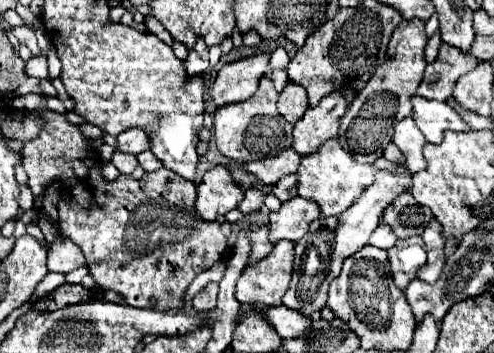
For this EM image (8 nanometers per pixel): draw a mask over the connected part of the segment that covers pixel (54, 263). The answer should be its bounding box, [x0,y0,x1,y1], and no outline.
[47,237,85,273]

